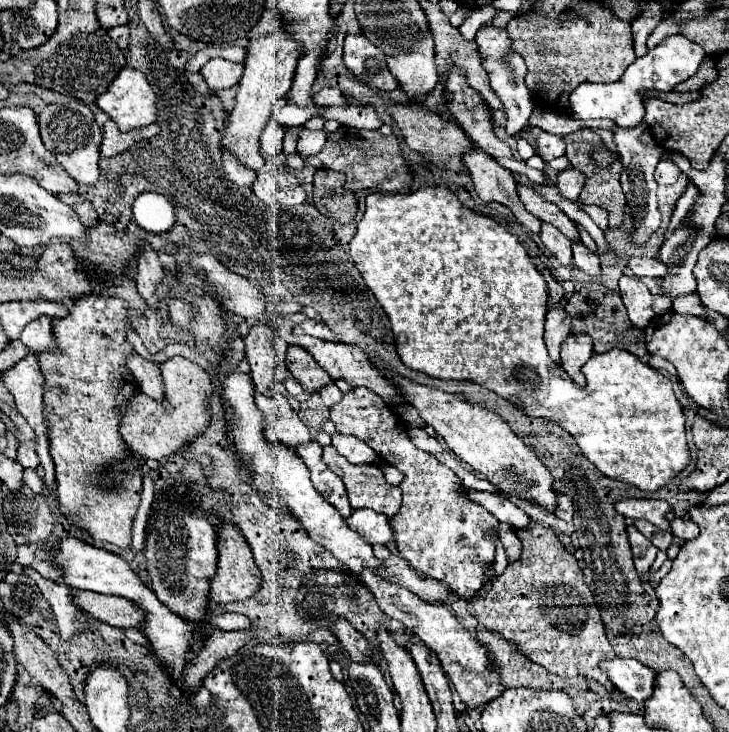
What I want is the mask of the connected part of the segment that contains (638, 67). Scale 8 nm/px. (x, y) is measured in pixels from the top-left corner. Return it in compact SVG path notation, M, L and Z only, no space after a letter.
M682 35L666 37L658 47L650 49L644 57L638 57L618 81L606 83L606 85L596 85L596 83L578 85L578 89L574 89L570 95L572 117L582 119L582 121L612 119L622 129L638 127L644 121L644 111L646 111L644 97L640 95L640 91L644 91L644 89L652 89L652 91L660 91L660 93L674 91L674 87L678 83L690 79L698 71L704 57L706 57L706 53L702 47L698 47L698 43L688 41Z

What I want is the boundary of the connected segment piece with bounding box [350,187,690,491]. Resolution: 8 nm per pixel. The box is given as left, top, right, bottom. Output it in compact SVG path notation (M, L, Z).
M428 187L428 189L418 189L414 193L408 195L380 195L380 193L372 193L366 199L366 211L364 217L358 221L358 231L354 235L354 239L350 241L350 257L354 259L362 279L366 281L368 289L374 293L374 297L378 299L378 303L382 305L382 309L386 311L390 323L392 323L392 331L396 337L396 351L402 357L402 363L410 369L422 371L430 377L436 379L458 379L458 381L474 381L480 383L482 387L494 391L496 395L504 397L504 399L512 399L510 401L514 407L522 409L526 415L530 417L546 417L552 419L556 423L560 423L562 429L566 429L576 443L580 445L584 457L594 463L606 477L636 485L642 491L658 491L660 487L664 487L668 481L672 481L680 471L684 471L690 463L690 447L686 445L686 429L684 429L684 413L682 407L674 395L672 389L672 381L668 377L664 377L660 371L652 369L650 365L646 365L644 361L640 361L636 355L630 355L628 351L622 349L610 349L602 355L592 355L590 361L584 365L584 375L586 375L586 387L578 387L574 385L574 381L568 381L568 375L564 373L562 367L552 365L542 333L544 333L544 319L546 319L546 311L548 311L548 291L546 291L546 281L542 279L542 275L538 273L538 269L530 263L530 257L526 253L526 249L520 245L520 241L506 231L502 225L498 225L494 219L484 217L474 213L472 209L464 207L456 195L446 189L446 187Z

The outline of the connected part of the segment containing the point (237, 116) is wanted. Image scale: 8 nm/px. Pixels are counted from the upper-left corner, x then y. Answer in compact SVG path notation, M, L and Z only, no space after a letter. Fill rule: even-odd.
M286 31L278 35L266 35L254 41L250 47L246 47L248 59L244 65L244 75L238 83L236 107L228 115L226 129L222 135L222 149L230 151L230 155L234 155L244 167L250 167L254 171L262 169L264 165L264 159L260 155L260 133L266 127L268 119L272 117L272 103L288 95L292 85L294 65L300 55L298 45L284 35Z

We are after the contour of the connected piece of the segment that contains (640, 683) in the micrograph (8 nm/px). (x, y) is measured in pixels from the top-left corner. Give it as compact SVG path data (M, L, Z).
M636 659L602 661L600 669L610 677L618 691L626 693L628 699L644 703L654 693L656 673L650 667L638 663Z

